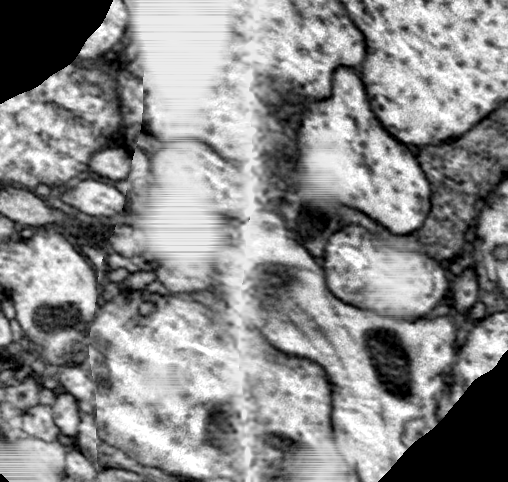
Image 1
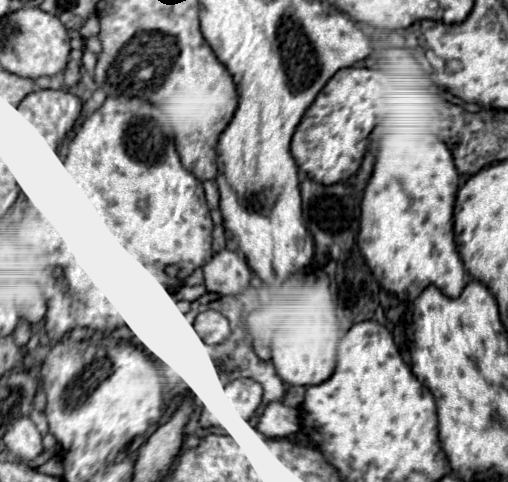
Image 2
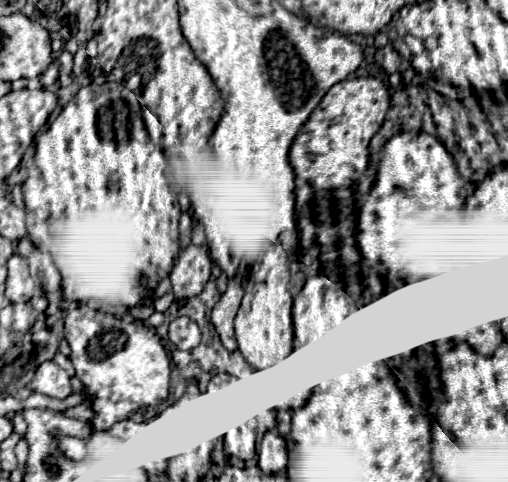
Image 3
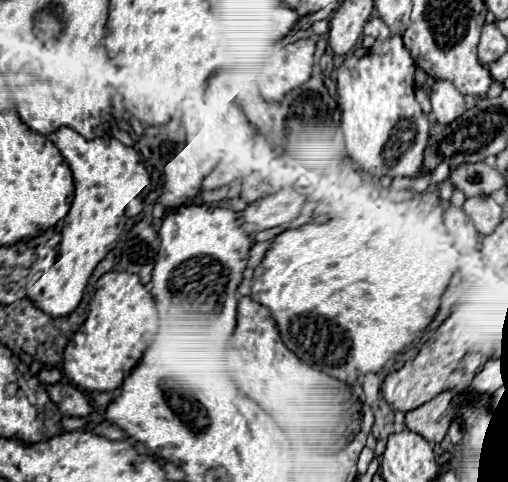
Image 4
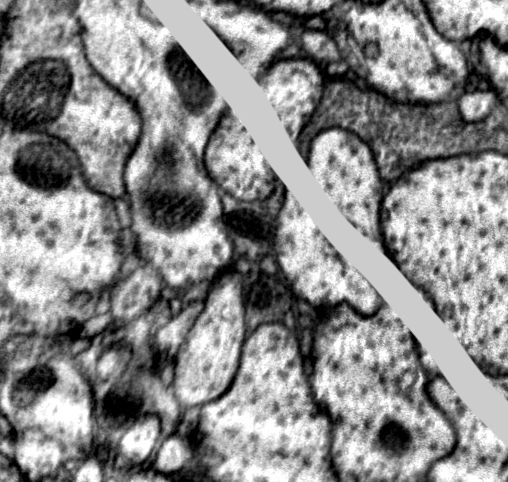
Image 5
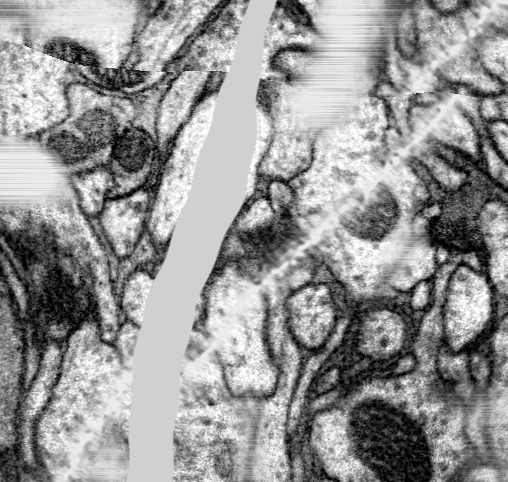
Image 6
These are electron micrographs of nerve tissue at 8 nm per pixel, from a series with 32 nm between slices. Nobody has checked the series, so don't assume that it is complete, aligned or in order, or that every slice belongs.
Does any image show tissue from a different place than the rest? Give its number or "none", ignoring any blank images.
6

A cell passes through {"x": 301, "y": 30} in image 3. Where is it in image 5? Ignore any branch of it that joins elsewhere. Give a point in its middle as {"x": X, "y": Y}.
{"x": 181, "y": 73}

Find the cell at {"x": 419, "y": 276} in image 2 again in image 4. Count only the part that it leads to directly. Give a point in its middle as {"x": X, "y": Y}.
{"x": 111, "y": 205}

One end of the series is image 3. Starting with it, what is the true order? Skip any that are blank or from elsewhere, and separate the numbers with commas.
3, 2, 1, 5, 4

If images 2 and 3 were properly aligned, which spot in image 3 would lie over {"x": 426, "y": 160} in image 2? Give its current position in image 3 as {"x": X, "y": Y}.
{"x": 430, "y": 167}

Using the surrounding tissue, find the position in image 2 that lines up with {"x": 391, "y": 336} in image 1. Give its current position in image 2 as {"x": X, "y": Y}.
{"x": 313, "y": 74}

